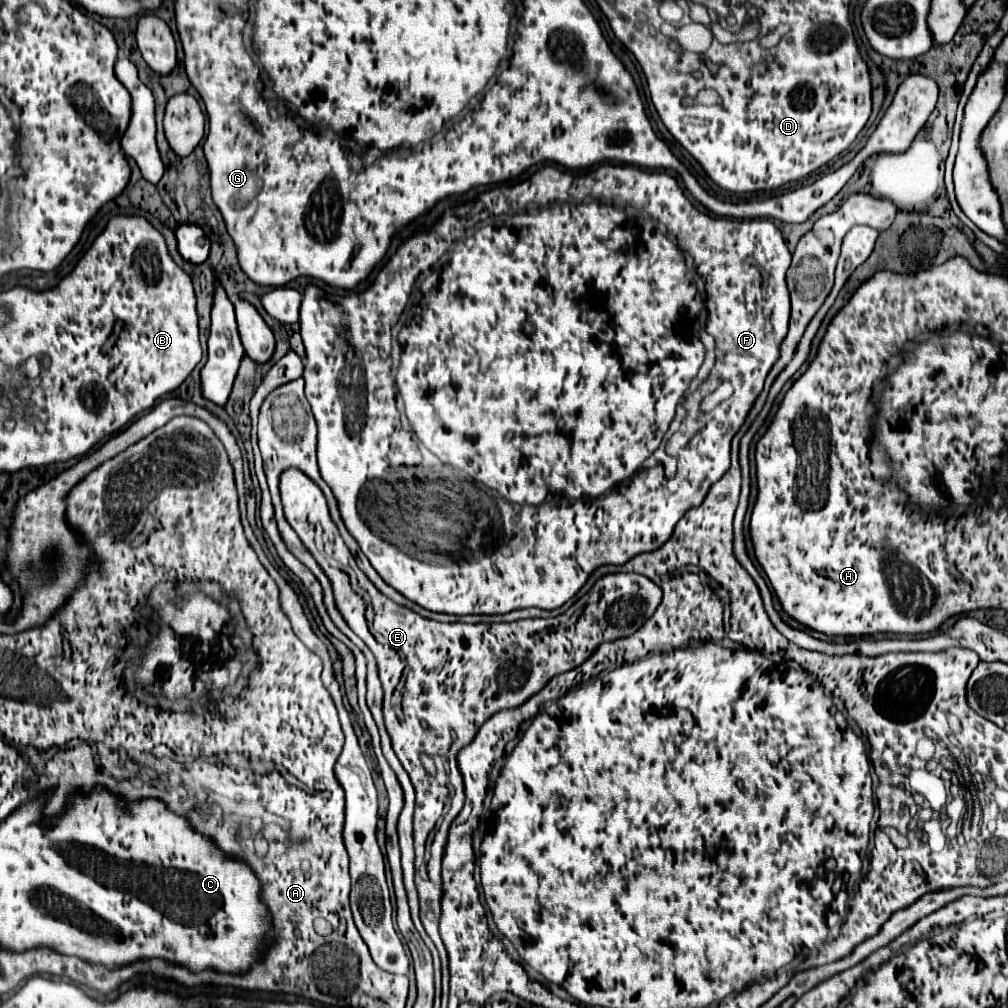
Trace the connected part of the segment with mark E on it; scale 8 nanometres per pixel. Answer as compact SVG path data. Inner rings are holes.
M286 469L280 475L280 495L282 495L282 505L284 505L284 515L286 521L292 525L292 529L298 533L306 549L314 555L318 565L326 571L326 575L332 581L334 587L334 599L344 615L346 623L350 629L372 649L376 661L378 661L378 671L380 671L380 681L384 685L384 721L386 730L390 736L392 747L400 763L404 765L406 773L410 775L410 781L416 791L416 807L414 807L414 849L416 849L416 873L420 867L426 863L424 853L430 847L431 858L427 863L427 871L424 871L424 881L422 889L418 889L418 897L422 897L420 905L420 919L426 923L428 935L432 937L440 959L446 961L446 949L436 931L432 931L432 915L438 919L442 913L442 889L441 861L444 848L447 842L447 834L452 821L458 817L458 813L464 807L464 783L462 783L462 773L458 769L458 753L474 741L478 729L488 721L494 713L520 707L526 703L534 693L546 687L546 683L570 669L580 667L590 655L598 649L600 643L604 641L614 641L620 637L630 637L634 631L638 631L658 609L662 601L662 589L648 577L638 575L638 573L610 573L600 577L594 587L580 597L566 613L552 617L552 619L522 619L514 623L478 623L478 625L466 625L466 623L438 623L420 617L418 613L396 605L388 597L384 597L372 583L370 579L356 567L356 561L348 547L344 545L338 527L330 519L326 499L320 491L320 487L306 477L298 469ZM422 755L430 755L436 763L436 775L426 773L422 765ZM442 817L442 824L434 835L432 845L428 845L428 837L435 827L438 819Z

